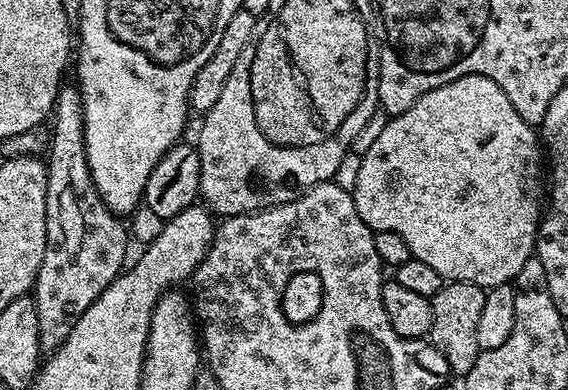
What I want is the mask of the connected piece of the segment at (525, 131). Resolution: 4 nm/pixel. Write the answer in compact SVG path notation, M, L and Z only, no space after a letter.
M475 74L452 80L440 88L432 88L432 92L420 96L416 104L412 104L412 108L408 108L403 114L393 115L389 121L375 136L374 143L367 148L366 154L361 155L360 176L356 176L352 191L356 212L360 212L360 220L364 220L364 224L368 224L375 232L396 232L396 236L401 236L404 244L408 244L411 258L424 260L424 264L436 268L436 272L440 272L446 282L467 282L483 288L513 283L520 268L524 268L526 261L535 253L538 223L544 213L544 150L535 127L520 120L520 112L512 108L512 100L504 96L504 92L495 82Z

